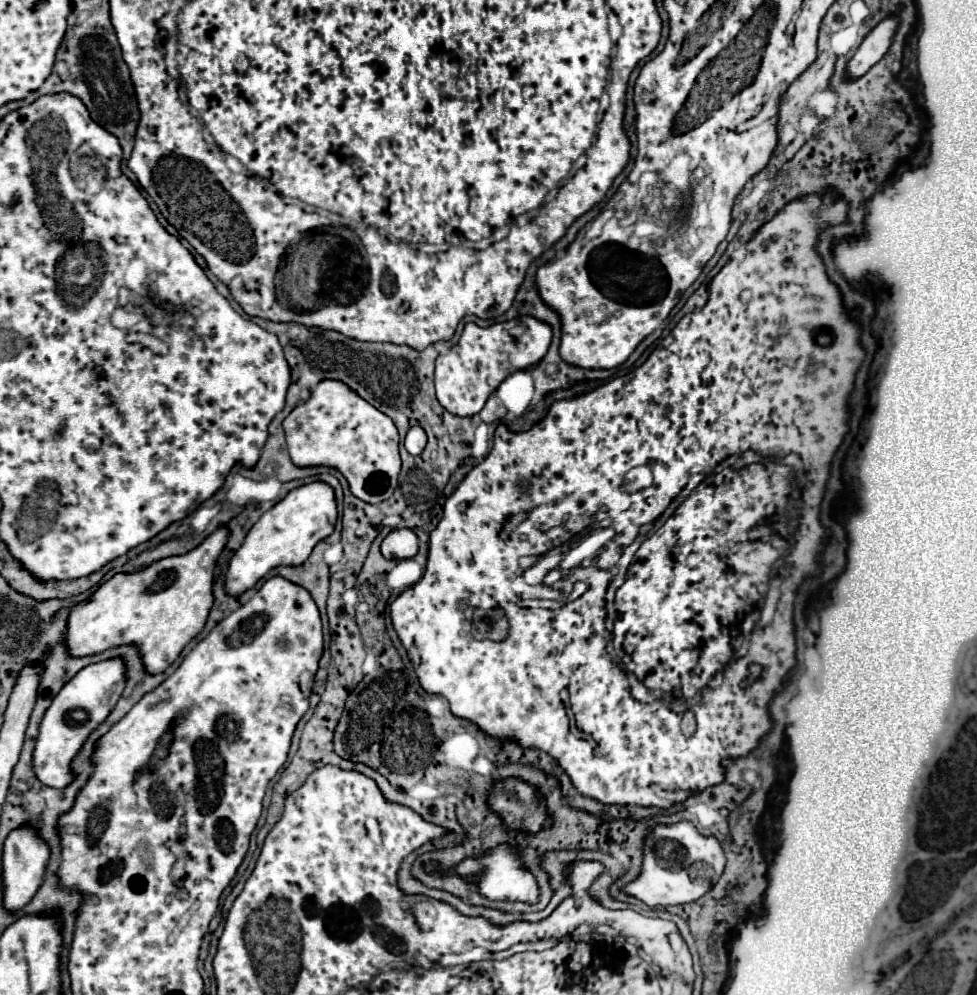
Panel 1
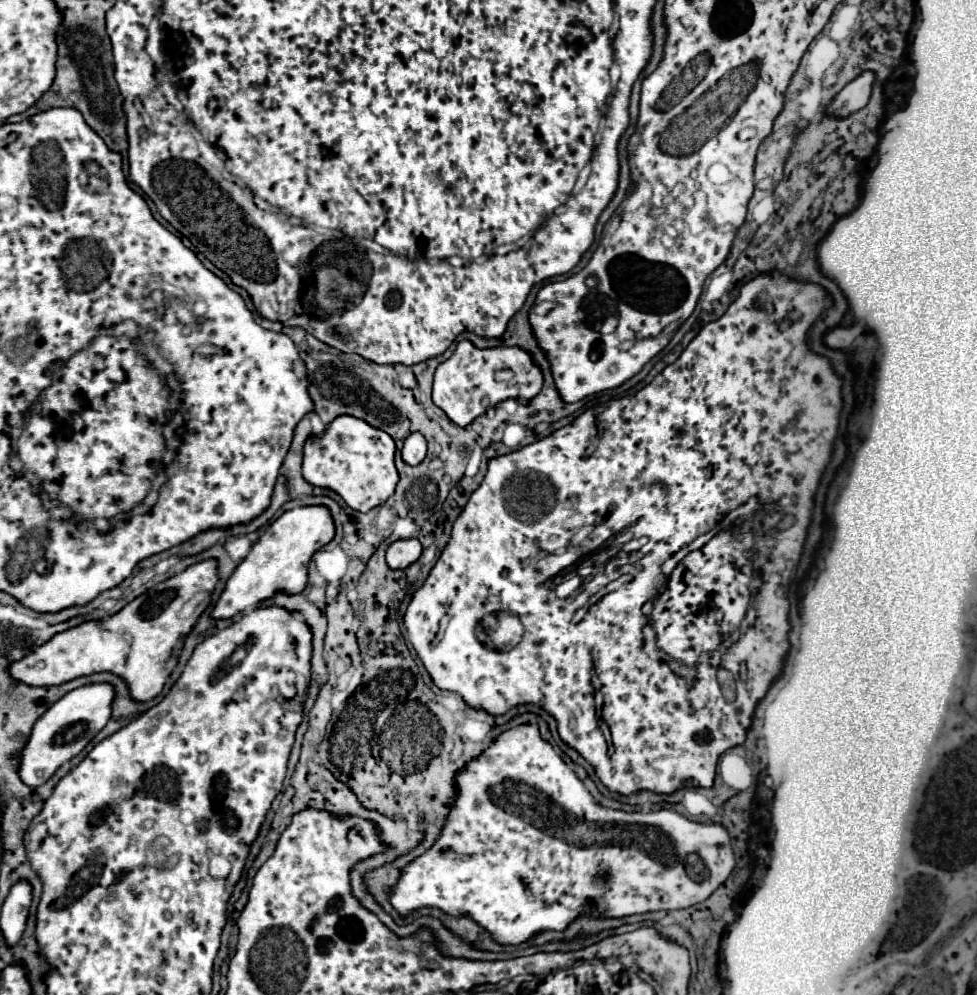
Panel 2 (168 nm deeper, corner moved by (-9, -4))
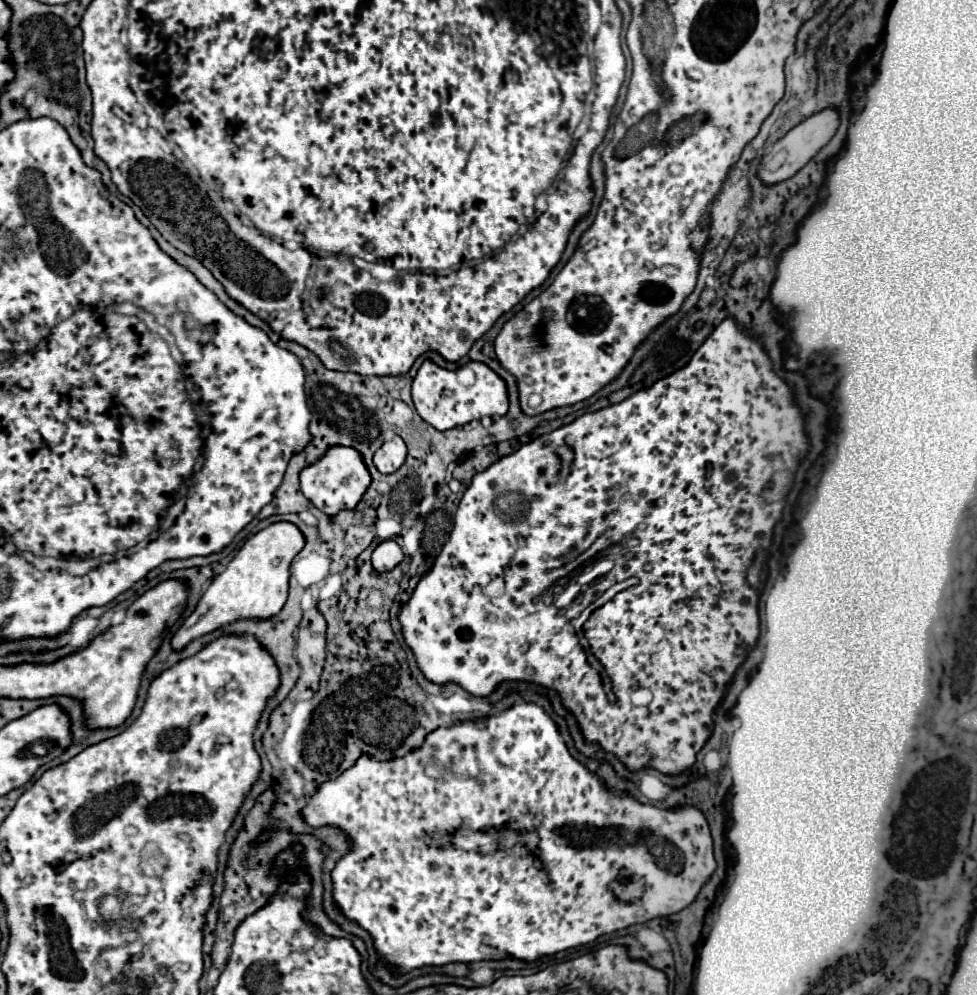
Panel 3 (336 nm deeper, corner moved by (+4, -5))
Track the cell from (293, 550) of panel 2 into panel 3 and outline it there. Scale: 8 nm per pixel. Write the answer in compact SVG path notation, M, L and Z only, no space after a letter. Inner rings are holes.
M278 521L268 525L266 529L252 535L244 547L236 553L236 557L228 563L224 573L214 577L202 599L198 601L194 613L182 623L182 627L172 637L172 649L180 651L188 641L206 635L226 623L248 617L272 617L276 615L288 597L288 579L290 579L290 563L296 553L306 545L304 533L290 521Z

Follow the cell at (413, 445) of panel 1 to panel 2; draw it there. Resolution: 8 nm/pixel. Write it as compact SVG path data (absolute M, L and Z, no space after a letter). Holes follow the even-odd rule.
M411 432L405 442L403 442L403 448L401 448L401 458L405 464L409 466L417 466L421 464L421 460L425 458L425 438L419 434L419 432Z

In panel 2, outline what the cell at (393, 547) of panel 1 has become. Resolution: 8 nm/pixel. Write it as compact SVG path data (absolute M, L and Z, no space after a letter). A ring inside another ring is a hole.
M415 538L397 540L387 548L387 564L393 570L403 570L421 556L421 544Z

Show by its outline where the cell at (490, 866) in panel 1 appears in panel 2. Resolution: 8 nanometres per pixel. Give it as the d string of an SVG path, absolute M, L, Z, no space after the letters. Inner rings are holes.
M519 724L519 726L513 726L511 730L505 730L477 758L471 758L461 770L455 772L453 784L455 784L455 796L447 804L449 814L445 818L445 826L439 838L425 854L421 854L419 858L415 858L413 862L401 868L401 876L391 890L389 902L401 918L407 918L417 908L439 908L447 916L455 916L455 918L469 916L483 930L487 930L497 944L517 946L545 930L563 932L575 918L583 914L591 914L591 908L595 908L595 904L601 898L607 898L609 894L611 894L611 908L607 912L609 918L623 918L623 916L633 916L633 914L645 914L645 912L657 912L657 910L679 910L679 908L695 906L707 900L717 890L717 886L727 880L727 876L735 868L735 856L731 850L729 834L725 826L721 824L693 822L667 808L661 808L657 812L623 812L623 810L603 808L599 802L591 798L591 792L583 784L583 780L575 774L575 770L555 752L555 748L547 740L541 738L537 724Z

